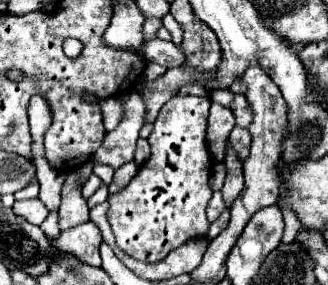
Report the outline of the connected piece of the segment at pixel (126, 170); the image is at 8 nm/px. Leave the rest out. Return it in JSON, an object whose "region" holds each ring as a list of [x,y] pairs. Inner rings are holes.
{"region":[[[129,162],[129,164],[121,166],[119,170],[115,170],[113,182],[109,184],[109,196],[113,196],[113,194],[121,192],[121,190],[123,190],[131,180],[133,180],[133,176],[137,174],[137,170],[139,170],[139,166],[137,166],[135,162]]]}

